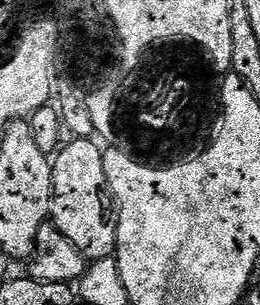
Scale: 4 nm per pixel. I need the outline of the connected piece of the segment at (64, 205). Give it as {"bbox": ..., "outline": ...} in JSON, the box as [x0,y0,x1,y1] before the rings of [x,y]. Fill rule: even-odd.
{"bbox":[52,138,118,261],"outline":[[[93,138],[69,140],[71,143],[61,148],[53,156],[54,201],[52,222],[54,227],[88,261],[111,258],[118,250],[118,221],[112,210],[112,199],[108,194],[104,171],[103,148],[94,144]]]}

